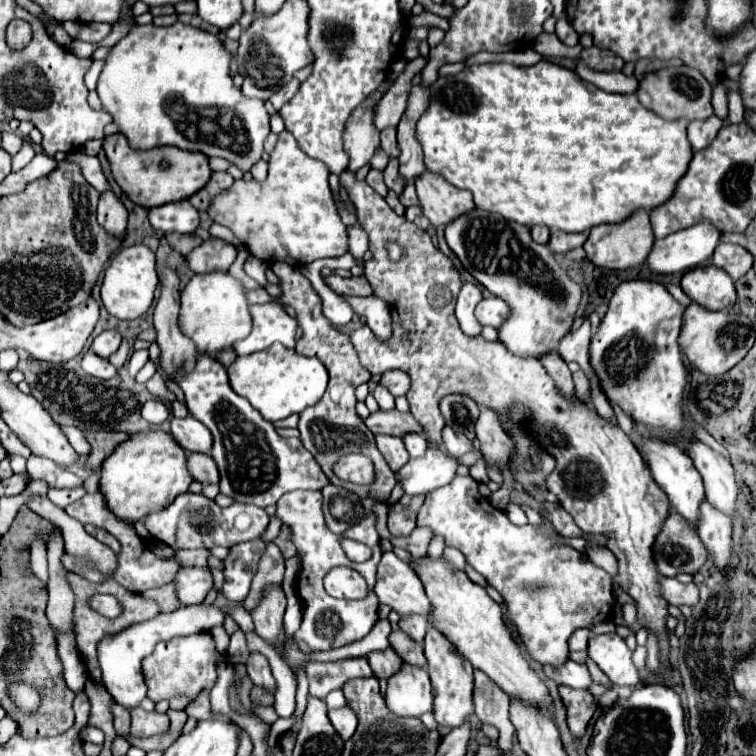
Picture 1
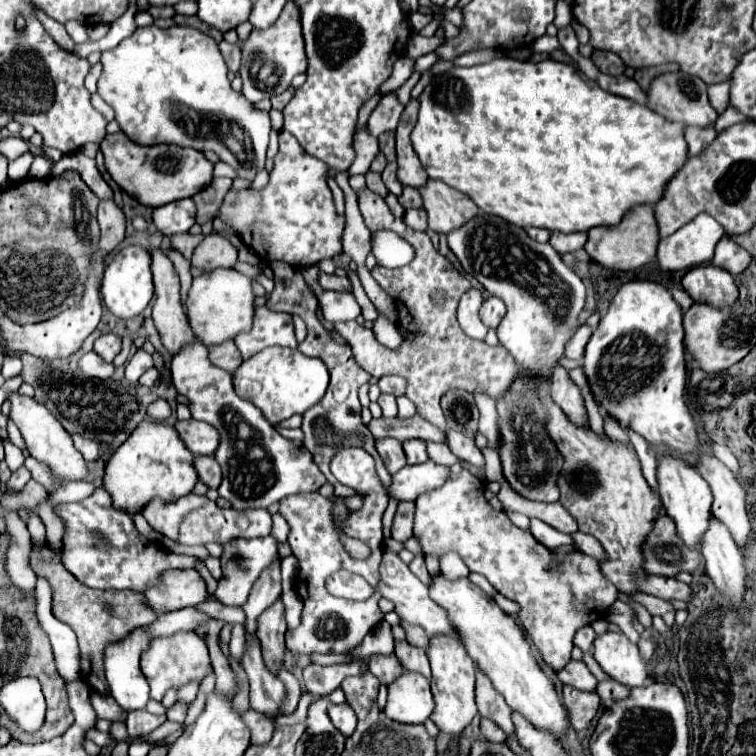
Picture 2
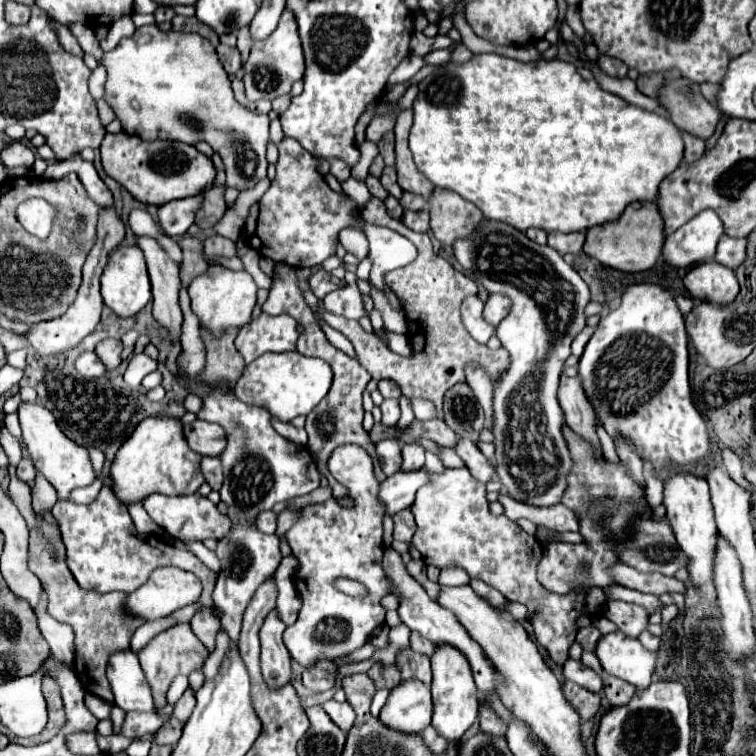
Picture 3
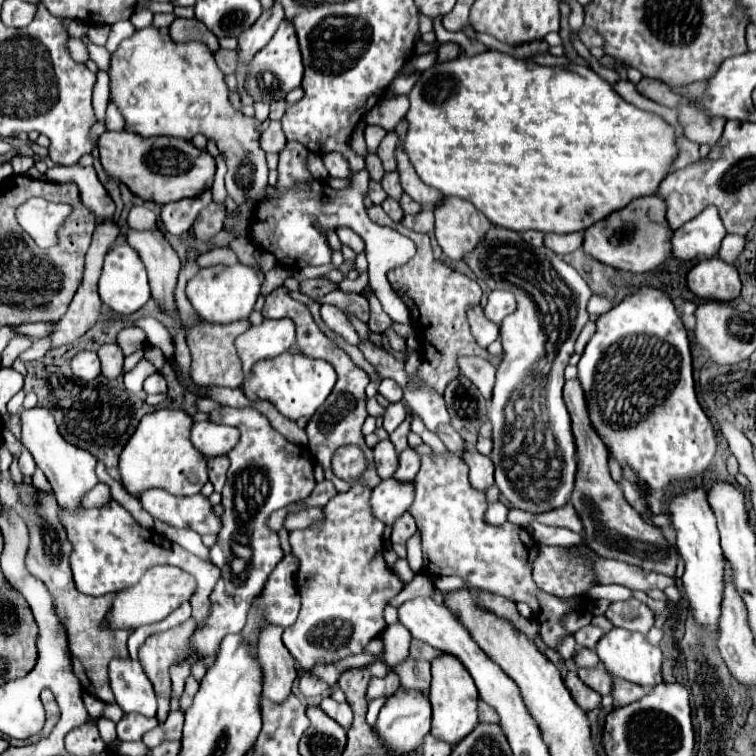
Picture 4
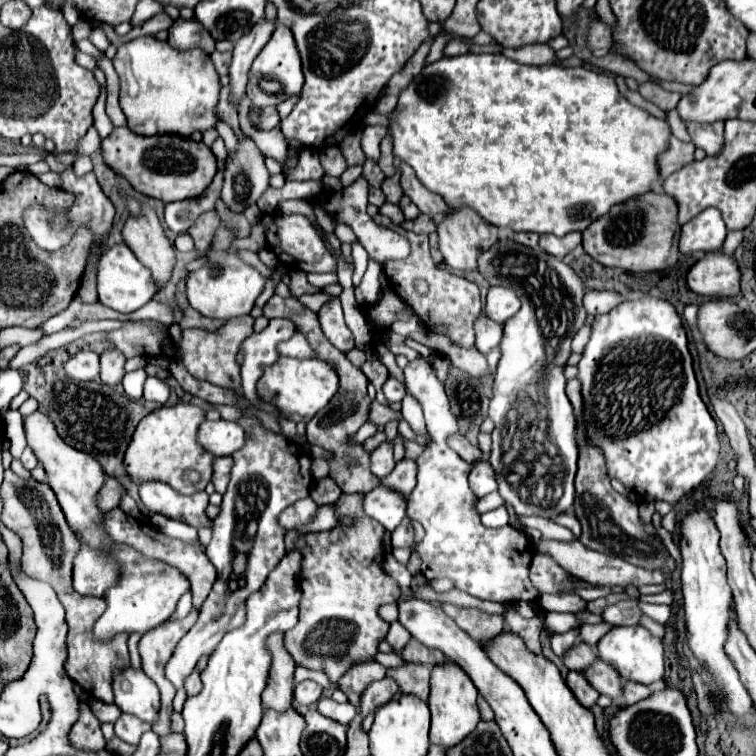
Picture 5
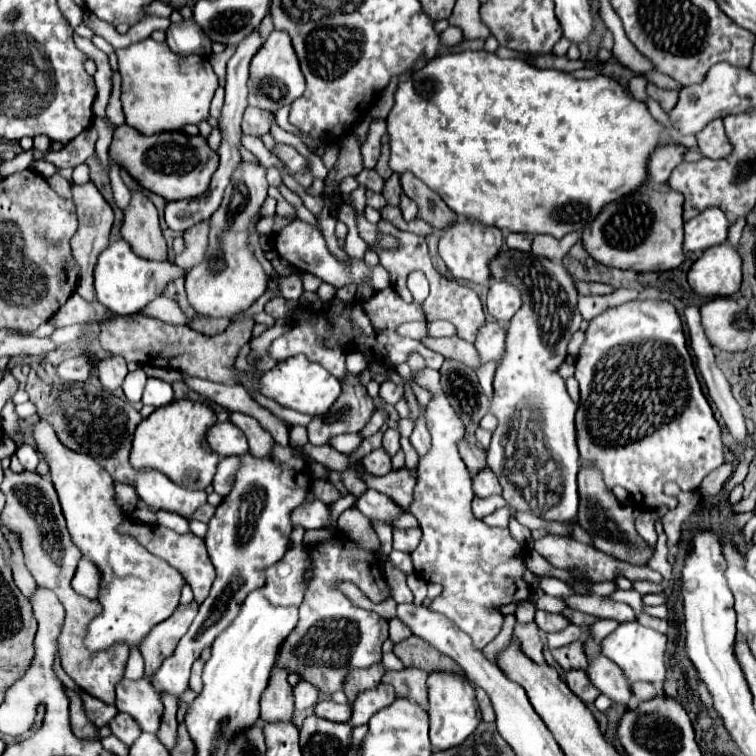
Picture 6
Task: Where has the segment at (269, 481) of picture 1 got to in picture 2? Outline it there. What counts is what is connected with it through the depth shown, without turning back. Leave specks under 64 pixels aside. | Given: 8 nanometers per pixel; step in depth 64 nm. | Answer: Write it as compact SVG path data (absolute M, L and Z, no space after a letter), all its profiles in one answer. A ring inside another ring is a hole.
M198 340L194 346L184 348L172 358L170 372L176 390L190 400L188 408L192 418L212 424L220 434L220 444L214 452L214 458L222 468L218 494L230 500L236 510L268 508L268 504L274 504L284 496L316 492L326 482L324 474L314 464L312 454L300 442L280 436L254 404L240 398L234 392L232 376L208 360L208 348Z

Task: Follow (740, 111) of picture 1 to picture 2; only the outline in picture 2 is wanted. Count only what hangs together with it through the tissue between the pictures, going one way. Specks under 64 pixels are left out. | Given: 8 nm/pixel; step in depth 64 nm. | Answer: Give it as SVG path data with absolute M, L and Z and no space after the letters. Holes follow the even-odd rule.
M729 106L715 122L715 130L719 134L724 128L728 128L733 124L744 122L746 117L738 112L735 108Z

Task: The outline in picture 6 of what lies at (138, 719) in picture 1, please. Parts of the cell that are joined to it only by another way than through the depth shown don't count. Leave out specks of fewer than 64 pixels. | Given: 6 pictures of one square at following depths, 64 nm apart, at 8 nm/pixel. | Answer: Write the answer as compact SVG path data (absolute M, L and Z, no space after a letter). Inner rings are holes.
M118 714L112 722L110 722L110 728L112 728L112 734L122 740L126 746L132 746L134 740L142 734L142 728L140 724L128 716L128 714Z

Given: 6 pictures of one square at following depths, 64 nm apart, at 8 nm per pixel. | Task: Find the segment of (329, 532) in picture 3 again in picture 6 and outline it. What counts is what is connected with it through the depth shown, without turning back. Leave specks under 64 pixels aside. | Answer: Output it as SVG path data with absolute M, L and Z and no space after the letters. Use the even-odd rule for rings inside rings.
M336 534L328 540L308 546L312 560L312 578L306 584L304 602L300 604L300 622L280 646L278 664L290 674L298 672L304 680L312 680L320 692L334 694L352 668L368 668L382 658L382 644L388 638L388 620L376 612L354 606L340 590L340 582L356 584L372 602L390 598L390 586L380 570L376 552L360 548L356 540Z

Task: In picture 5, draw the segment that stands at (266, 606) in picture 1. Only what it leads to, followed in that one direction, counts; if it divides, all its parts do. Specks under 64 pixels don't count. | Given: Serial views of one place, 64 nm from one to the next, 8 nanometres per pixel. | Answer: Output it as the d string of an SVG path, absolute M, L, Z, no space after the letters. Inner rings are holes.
M280 632L270 634L266 644L272 656L272 664L268 672L268 684L262 692L262 704L264 708L276 708L278 712L284 712L284 708L290 708L290 704L294 702L292 692L294 692L296 664L292 656L286 652Z

